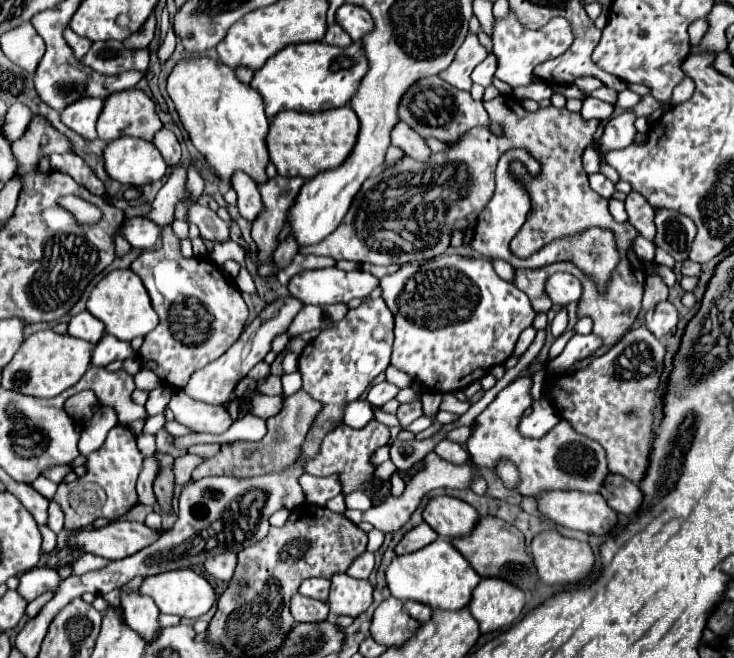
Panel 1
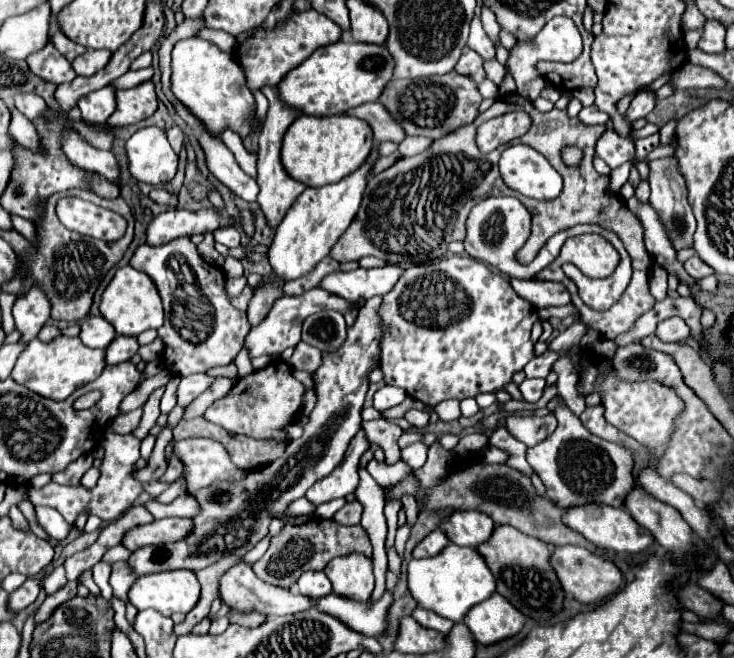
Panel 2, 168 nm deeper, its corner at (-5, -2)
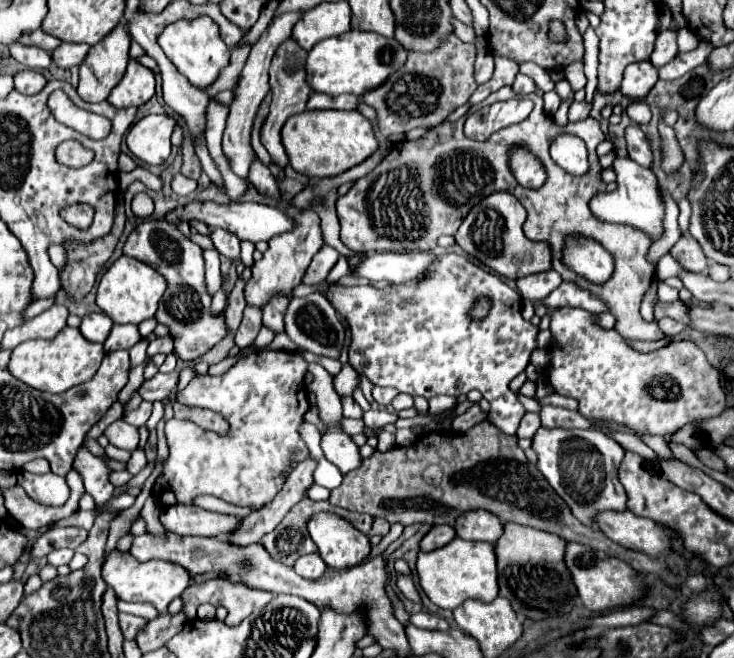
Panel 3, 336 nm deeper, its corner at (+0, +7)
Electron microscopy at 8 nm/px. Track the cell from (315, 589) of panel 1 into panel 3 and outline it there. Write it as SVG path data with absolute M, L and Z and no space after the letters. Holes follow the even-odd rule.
M313 553L313 555L303 555L303 557L299 557L297 561L295 561L295 573L297 575L301 575L303 579L319 579L323 573L325 573L325 569L327 569L327 565L323 563L323 559L319 559L319 555L317 553Z

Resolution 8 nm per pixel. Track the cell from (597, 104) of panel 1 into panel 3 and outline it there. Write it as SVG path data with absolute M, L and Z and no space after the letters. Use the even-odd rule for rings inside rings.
M581 101L581 103L573 103L571 107L569 107L569 121L583 121L583 119L587 119L589 117L589 113L591 113L591 101Z

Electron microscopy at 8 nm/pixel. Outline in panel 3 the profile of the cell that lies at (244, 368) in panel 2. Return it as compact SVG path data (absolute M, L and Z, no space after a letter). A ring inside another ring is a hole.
M247 305L243 321L241 321L241 325L239 325L237 333L235 333L235 345L239 349L253 345L253 339L257 337L259 329L261 329L261 309Z

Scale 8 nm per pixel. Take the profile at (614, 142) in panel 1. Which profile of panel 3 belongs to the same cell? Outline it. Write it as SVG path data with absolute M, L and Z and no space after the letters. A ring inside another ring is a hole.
M649 61L631 63L631 67L627 67L625 71L621 93L631 101L641 101L653 89L655 83L657 83L657 69Z

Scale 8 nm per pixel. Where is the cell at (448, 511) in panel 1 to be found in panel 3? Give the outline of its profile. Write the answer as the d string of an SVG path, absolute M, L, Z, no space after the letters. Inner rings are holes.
M469 509L459 515L453 525L455 533L467 541L495 543L503 533L503 523L483 509Z

